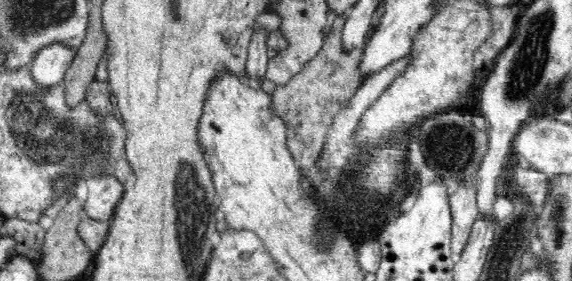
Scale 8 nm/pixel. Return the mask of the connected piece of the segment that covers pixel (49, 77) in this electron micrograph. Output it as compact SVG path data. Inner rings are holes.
M55 43L41 48L30 65L35 84L50 88L61 83L75 55L77 55L77 48L67 48L67 44Z

